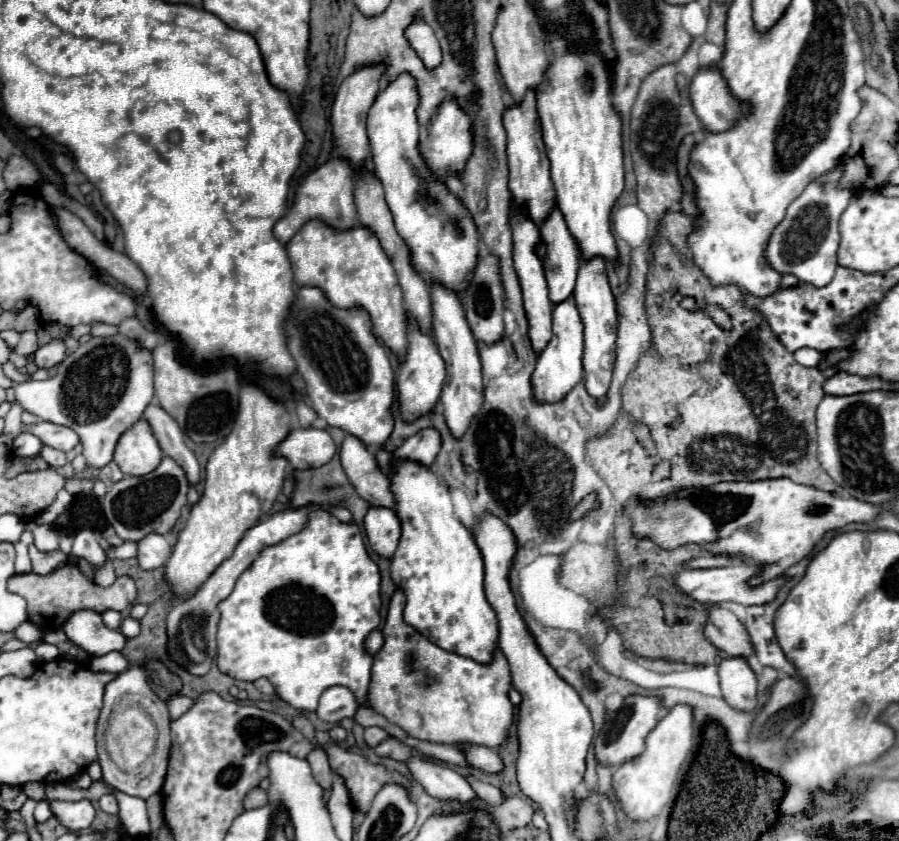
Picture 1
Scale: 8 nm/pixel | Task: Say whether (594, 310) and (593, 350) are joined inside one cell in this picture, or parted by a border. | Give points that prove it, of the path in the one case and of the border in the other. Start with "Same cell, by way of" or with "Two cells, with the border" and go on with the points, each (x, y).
Same cell, by way of (592, 330)

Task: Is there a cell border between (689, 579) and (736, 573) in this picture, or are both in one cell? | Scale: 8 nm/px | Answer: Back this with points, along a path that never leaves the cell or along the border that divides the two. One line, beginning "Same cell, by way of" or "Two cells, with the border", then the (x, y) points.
Same cell, by way of (713, 573)

